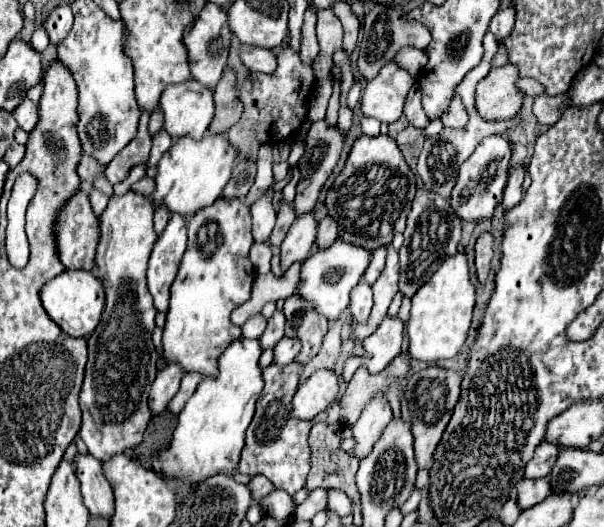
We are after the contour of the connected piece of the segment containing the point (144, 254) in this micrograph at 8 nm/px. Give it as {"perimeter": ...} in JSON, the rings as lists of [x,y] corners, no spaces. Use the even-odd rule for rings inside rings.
{"perimeter":[[[128,190],[124,196],[112,196],[98,218],[100,242],[96,248],[96,266],[106,290],[106,308],[98,328],[88,338],[88,364],[80,390],[80,436],[88,452],[100,462],[138,446],[150,420],[148,392],[158,372],[158,352],[152,344],[156,308],[146,288],[146,266],[158,238],[152,216],[154,208],[150,208],[150,200]]]}

